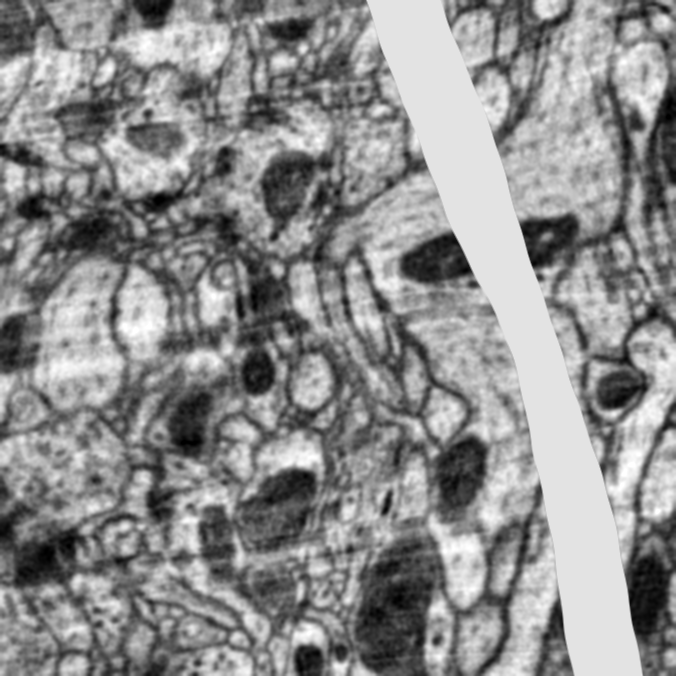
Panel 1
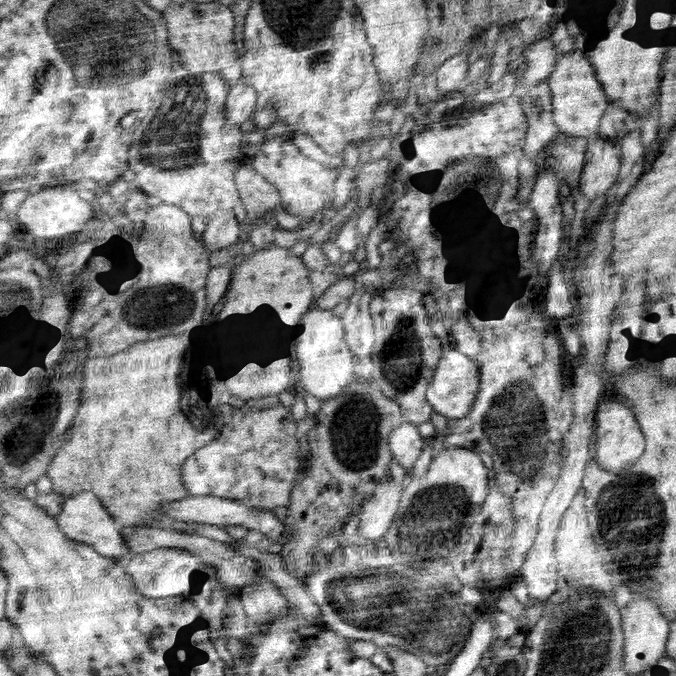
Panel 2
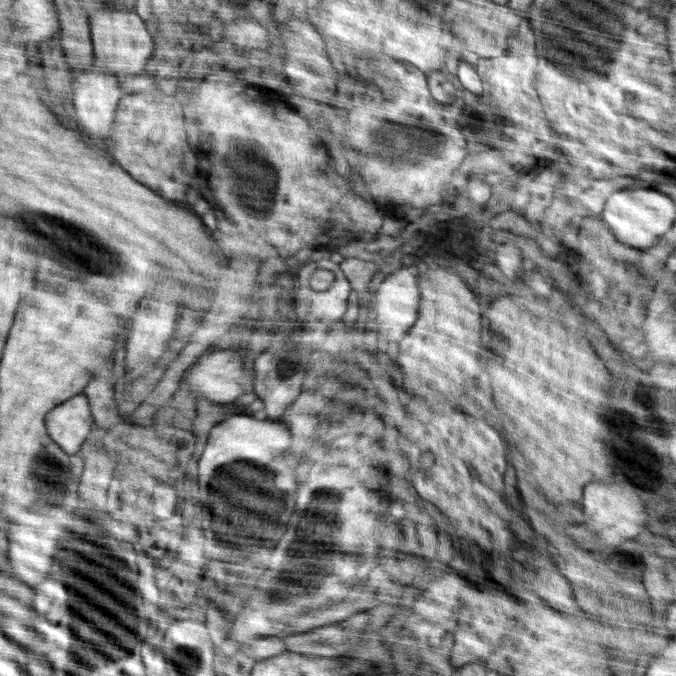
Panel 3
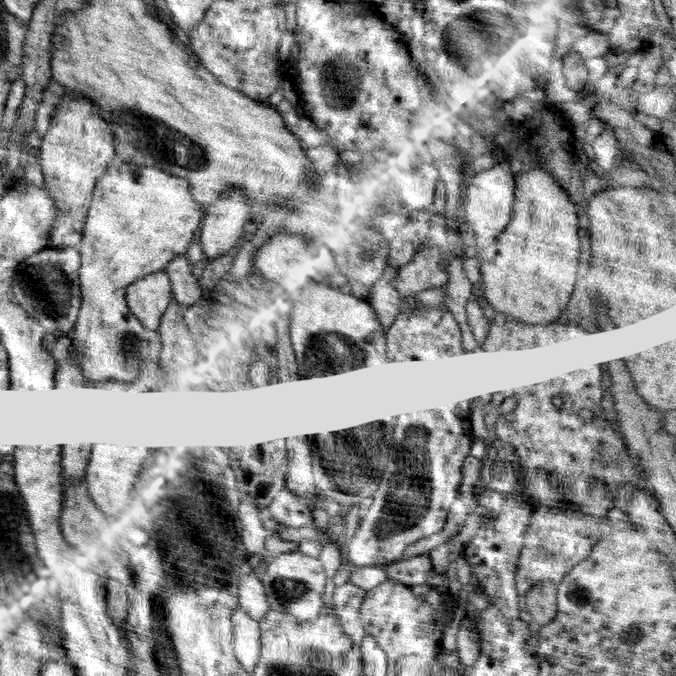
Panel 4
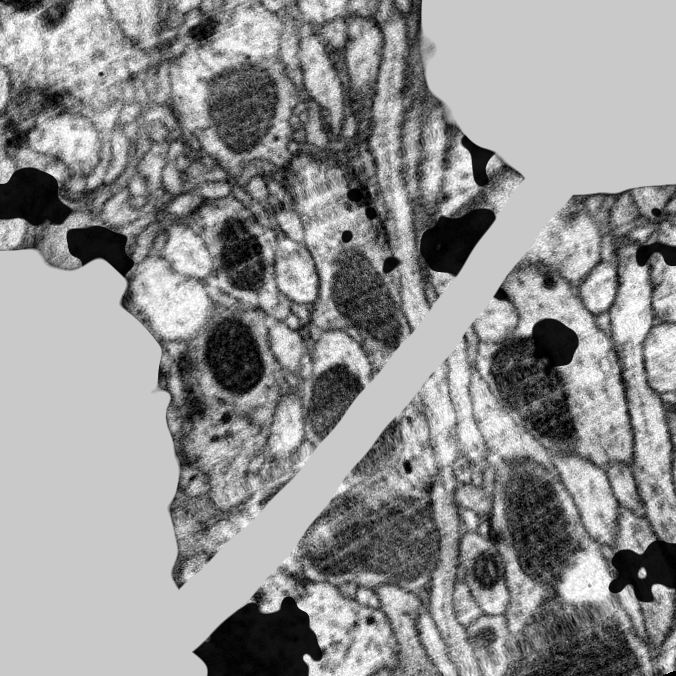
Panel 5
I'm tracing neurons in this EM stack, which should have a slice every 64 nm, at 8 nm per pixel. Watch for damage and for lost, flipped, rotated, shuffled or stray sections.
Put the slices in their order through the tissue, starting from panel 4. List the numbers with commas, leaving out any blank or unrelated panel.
4, 3, 1, 2, 5

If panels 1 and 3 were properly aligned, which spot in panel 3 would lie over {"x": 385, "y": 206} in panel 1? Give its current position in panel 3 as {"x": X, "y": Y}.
{"x": 130, "y": 195}

